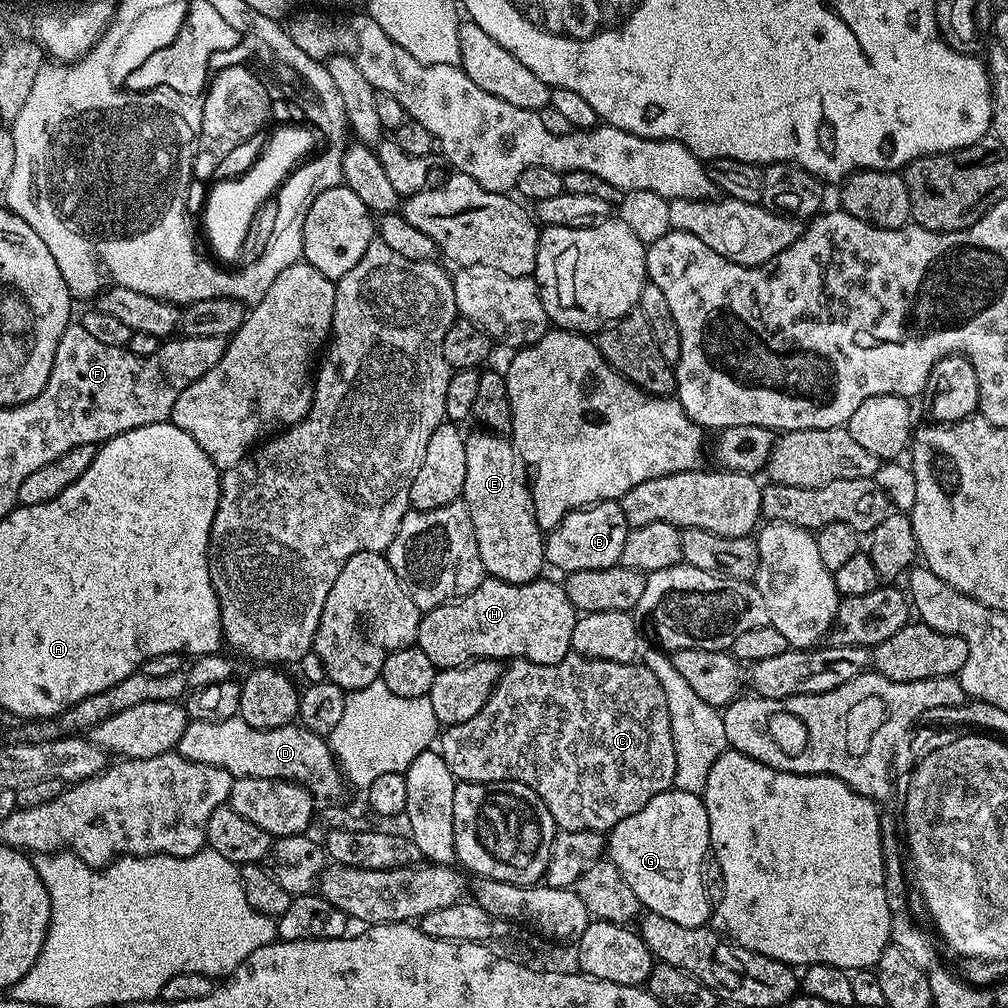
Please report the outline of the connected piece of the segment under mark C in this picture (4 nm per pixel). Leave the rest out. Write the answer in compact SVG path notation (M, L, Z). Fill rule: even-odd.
M569 654L557 664L535 664L529 660L511 661L512 668L505 667L500 673L500 681L496 683L496 689L490 694L486 706L470 718L470 722L454 724L443 729L438 740L440 757L450 766L457 781L471 782L474 784L489 784L490 782L502 782L503 780L517 780L526 786L530 786L546 802L550 814L554 818L557 829L563 831L594 831L607 833L622 818L630 818L650 798L669 791L674 785L674 770L676 769L676 755L674 754L674 738L670 726L670 706L666 693L662 691L662 682L654 678L654 674L643 662L623 664L622 662L606 662L595 660L589 656L577 656Z

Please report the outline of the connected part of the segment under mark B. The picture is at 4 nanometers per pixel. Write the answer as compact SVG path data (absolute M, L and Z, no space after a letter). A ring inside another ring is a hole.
M601 500L589 504L587 508L575 508L547 533L544 542L545 561L551 567L553 564L560 574L612 568L620 563L622 545L626 543L629 527L626 514L622 514L622 506L615 500Z

